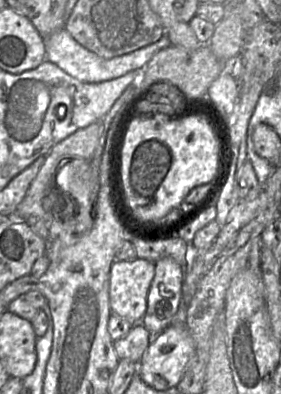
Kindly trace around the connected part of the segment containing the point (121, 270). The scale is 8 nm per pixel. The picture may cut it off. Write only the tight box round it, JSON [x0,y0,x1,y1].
[109,259,154,325]

